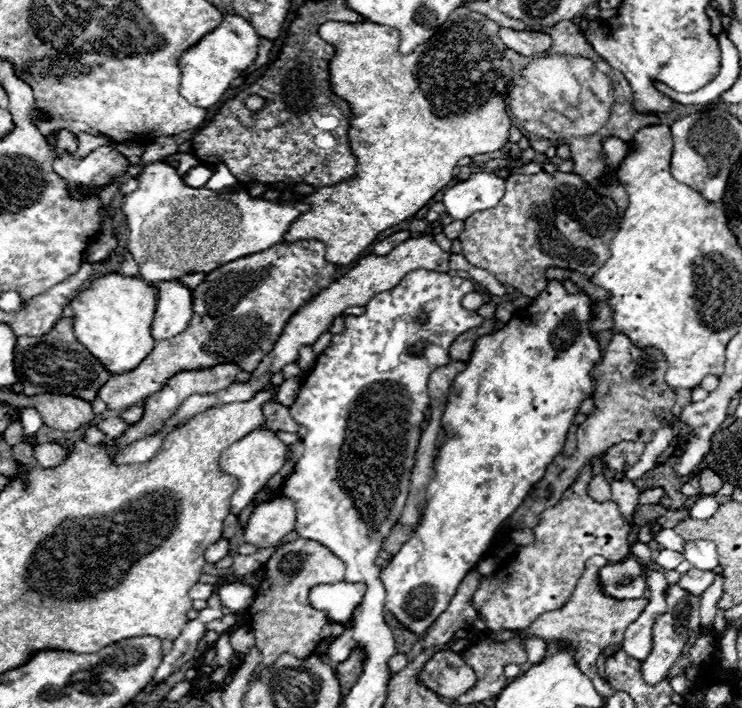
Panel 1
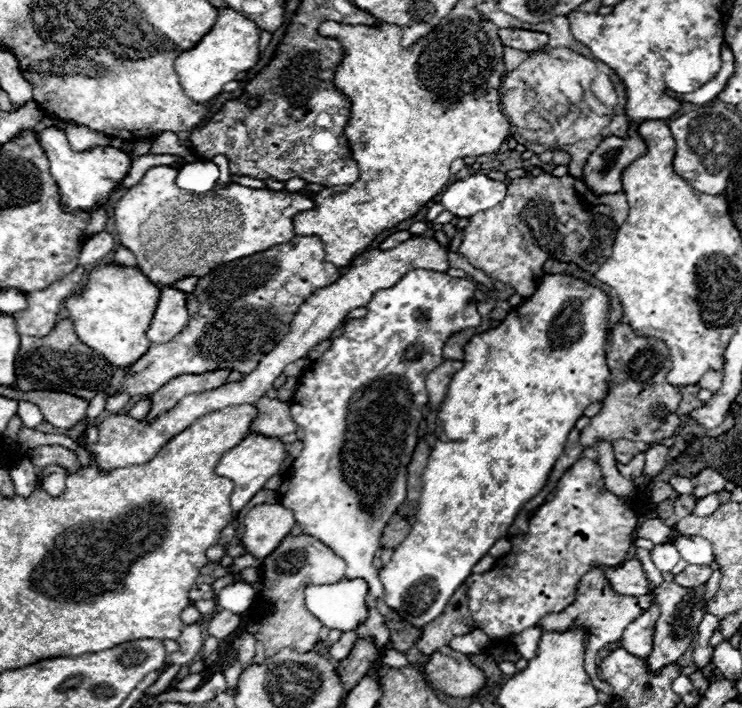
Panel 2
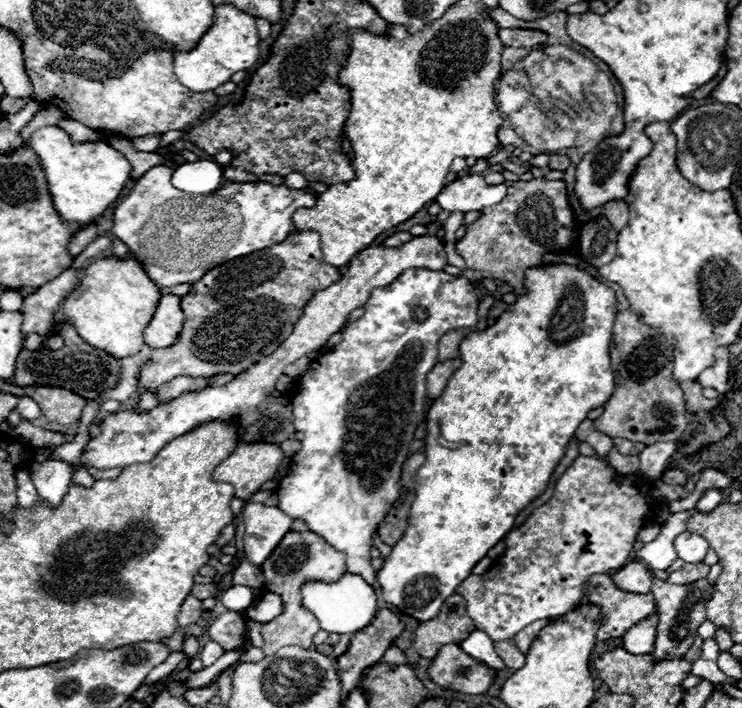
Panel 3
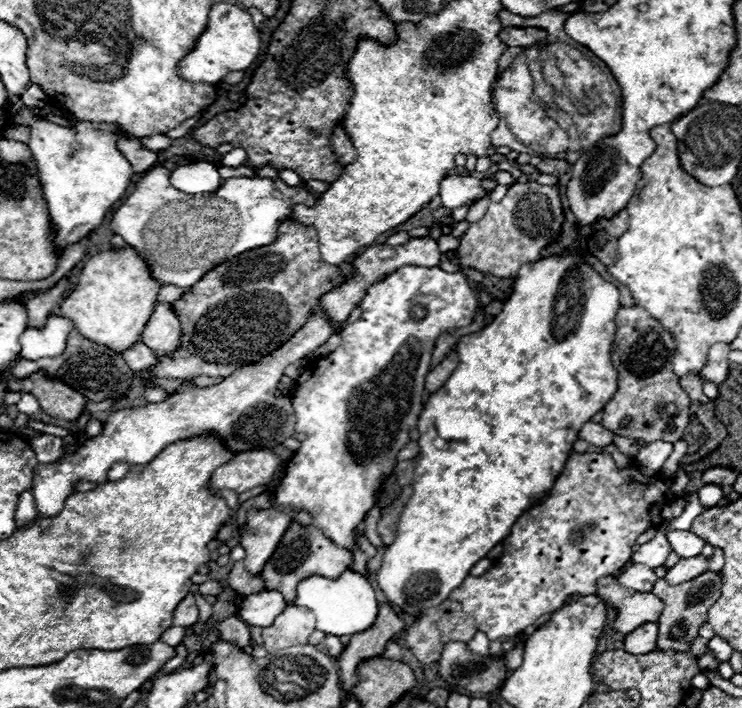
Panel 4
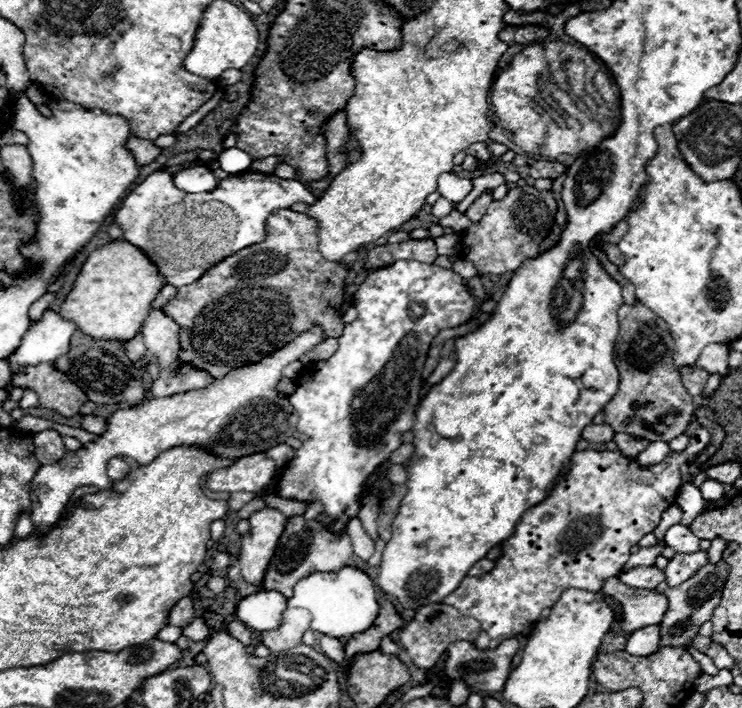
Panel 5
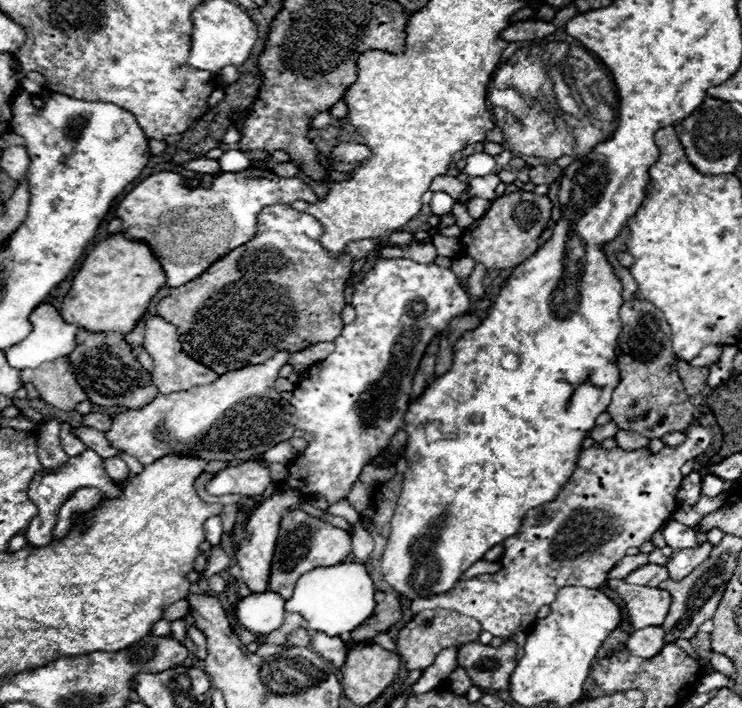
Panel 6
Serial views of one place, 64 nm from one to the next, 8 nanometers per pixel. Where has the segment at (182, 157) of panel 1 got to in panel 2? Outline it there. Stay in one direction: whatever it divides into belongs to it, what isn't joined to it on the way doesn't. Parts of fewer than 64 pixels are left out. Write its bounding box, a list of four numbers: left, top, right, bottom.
[122,154,186,188]

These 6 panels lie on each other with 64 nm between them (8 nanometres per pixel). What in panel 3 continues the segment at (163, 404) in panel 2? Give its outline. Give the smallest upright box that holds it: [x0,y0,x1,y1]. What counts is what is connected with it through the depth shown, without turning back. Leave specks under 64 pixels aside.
[156,378,212,404]

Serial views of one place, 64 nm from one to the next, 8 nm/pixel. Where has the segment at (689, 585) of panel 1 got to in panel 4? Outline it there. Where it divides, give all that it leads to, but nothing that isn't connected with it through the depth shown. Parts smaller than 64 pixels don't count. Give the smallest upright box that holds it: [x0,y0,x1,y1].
[664,556,708,584]

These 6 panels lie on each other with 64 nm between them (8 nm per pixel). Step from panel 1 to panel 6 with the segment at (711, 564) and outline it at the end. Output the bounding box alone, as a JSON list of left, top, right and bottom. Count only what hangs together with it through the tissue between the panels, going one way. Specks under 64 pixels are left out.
[664,522,698,550]

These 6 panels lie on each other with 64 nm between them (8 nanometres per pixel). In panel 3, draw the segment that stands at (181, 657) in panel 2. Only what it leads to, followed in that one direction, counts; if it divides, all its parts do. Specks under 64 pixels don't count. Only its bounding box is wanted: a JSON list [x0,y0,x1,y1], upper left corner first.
[182,636,200,660]

